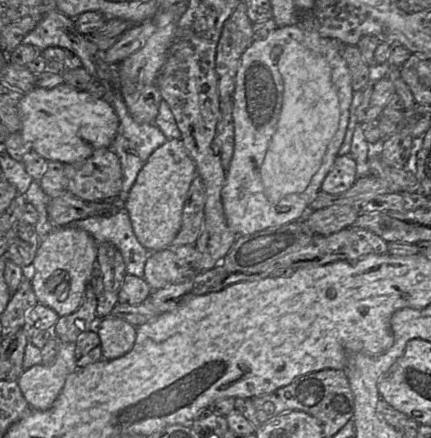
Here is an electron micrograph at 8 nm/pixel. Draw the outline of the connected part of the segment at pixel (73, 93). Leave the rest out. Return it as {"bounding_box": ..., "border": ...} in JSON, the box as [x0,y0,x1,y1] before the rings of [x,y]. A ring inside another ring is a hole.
{"bounding_box":[19,83,119,164],"border":[[[65,83],[24,94],[19,102],[19,113],[20,134],[30,150],[48,162],[63,164],[83,161],[96,149],[110,148],[119,125],[113,106],[105,98],[97,98]]]}

